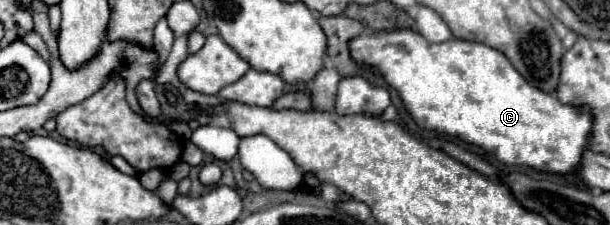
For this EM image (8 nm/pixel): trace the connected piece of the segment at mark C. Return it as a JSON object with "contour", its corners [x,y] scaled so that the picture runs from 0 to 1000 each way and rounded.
{"contour":[[[652,124],[639,142],[587,151],[587,169],[574,187],[574,240],[580,240],[587,293],[610,302],[656,418],[666,489],[689,569],[751,604],[767,640],[793,658],[830,738],[869,738],[908,773],[941,773],[948,756],[954,667],[961,658],[961,604],[970,560],[967,489],[957,480],[948,498],[944,480],[921,462],[911,418],[869,382],[820,222],[751,169],[705,204],[692,151],[672,124]]]}

